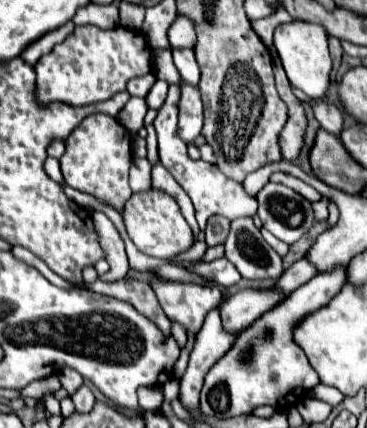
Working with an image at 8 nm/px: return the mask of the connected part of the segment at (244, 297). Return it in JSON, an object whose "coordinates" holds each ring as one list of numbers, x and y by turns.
{"coordinates":[[260,287,260,289,242,289,232,293,222,305,220,315,224,329,228,333,238,333,250,327,254,319,260,319,266,311,272,311,286,295,276,287]]}

